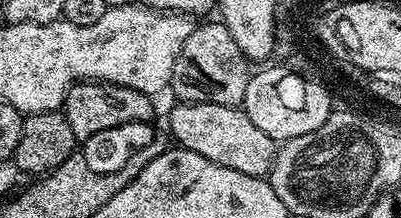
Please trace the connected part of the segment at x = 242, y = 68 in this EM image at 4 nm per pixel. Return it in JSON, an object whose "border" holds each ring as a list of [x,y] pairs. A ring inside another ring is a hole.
{"border":[[[208,22],[197,23],[192,29],[190,38],[186,38],[186,42],[182,42],[182,50],[174,62],[172,83],[170,85],[171,91],[176,91],[180,95],[177,97],[184,102],[194,100],[210,100],[213,102],[243,101],[250,75],[250,69],[248,69],[250,61],[248,57],[242,54],[242,50],[238,50],[238,42],[234,42],[230,30],[226,30],[226,26],[222,22],[216,22],[216,24],[204,23]]]}

